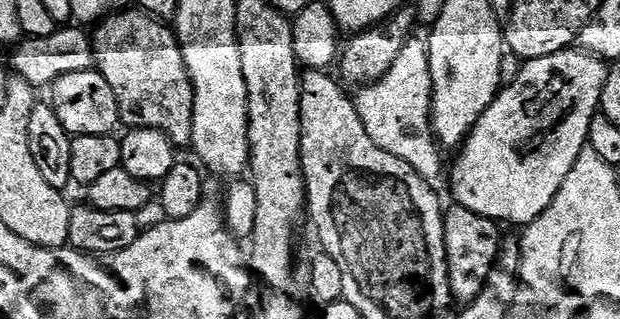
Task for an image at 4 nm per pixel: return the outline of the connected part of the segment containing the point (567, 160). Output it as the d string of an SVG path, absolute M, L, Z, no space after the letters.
M565 50L527 61L512 84L505 83L501 87L494 102L484 111L482 118L478 118L472 133L459 149L460 157L452 164L452 196L459 207L504 226L527 226L552 204L562 182L566 182L566 174L570 174L582 150L589 147L590 122L598 115L600 107L600 93L596 89L601 87L601 77L590 77L588 84L593 92L583 92L580 89L579 55L579 51Z

